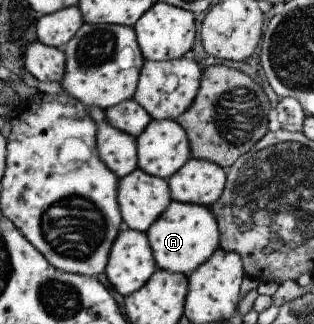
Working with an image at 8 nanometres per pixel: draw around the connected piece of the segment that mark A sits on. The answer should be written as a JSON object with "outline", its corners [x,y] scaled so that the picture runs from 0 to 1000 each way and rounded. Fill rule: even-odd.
{"outline":[[[545,617],[459,716],[500,830],[592,852],[659,806],[697,762],[694,701],[675,651],[627,630]]]}

